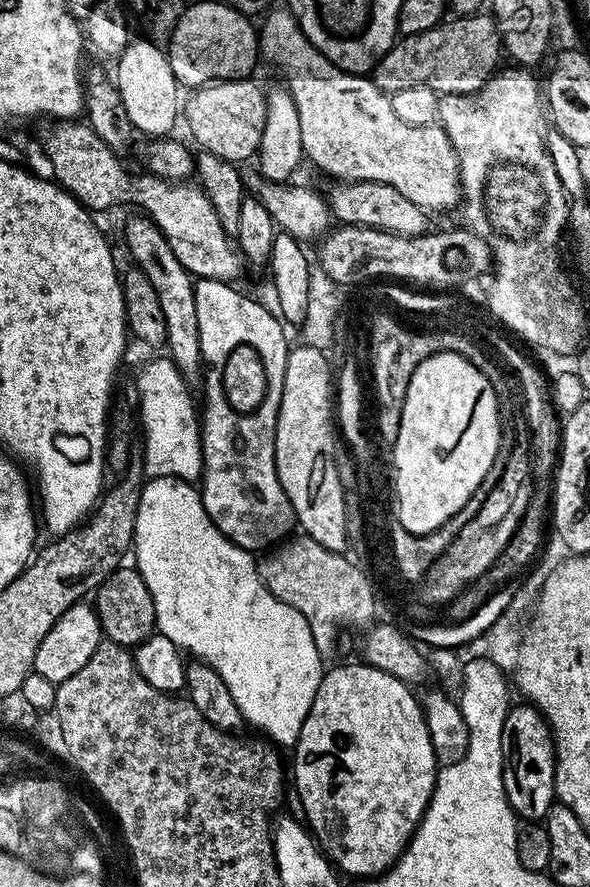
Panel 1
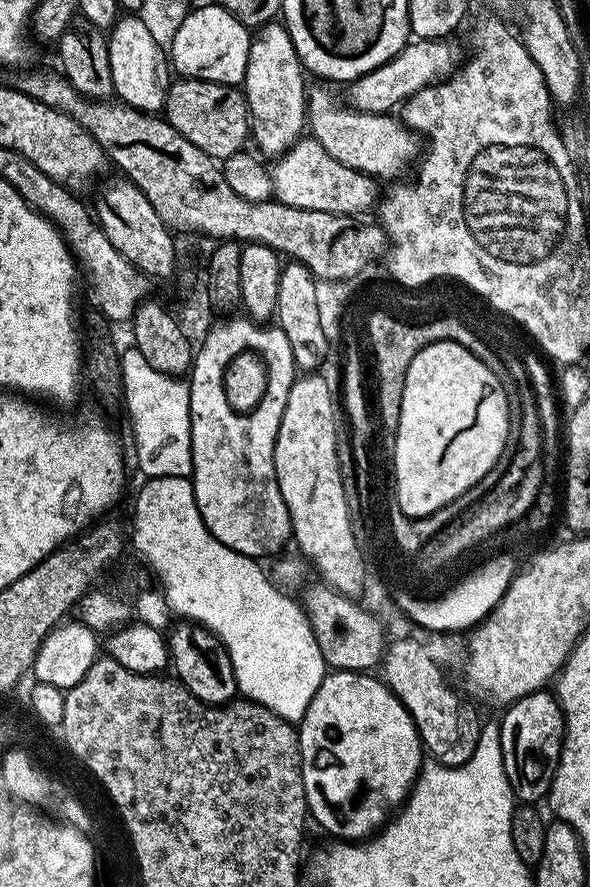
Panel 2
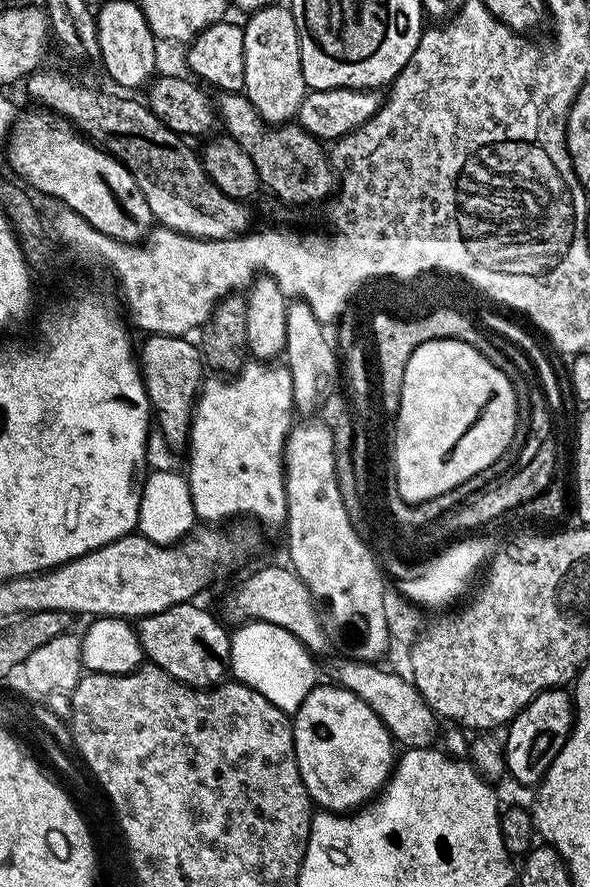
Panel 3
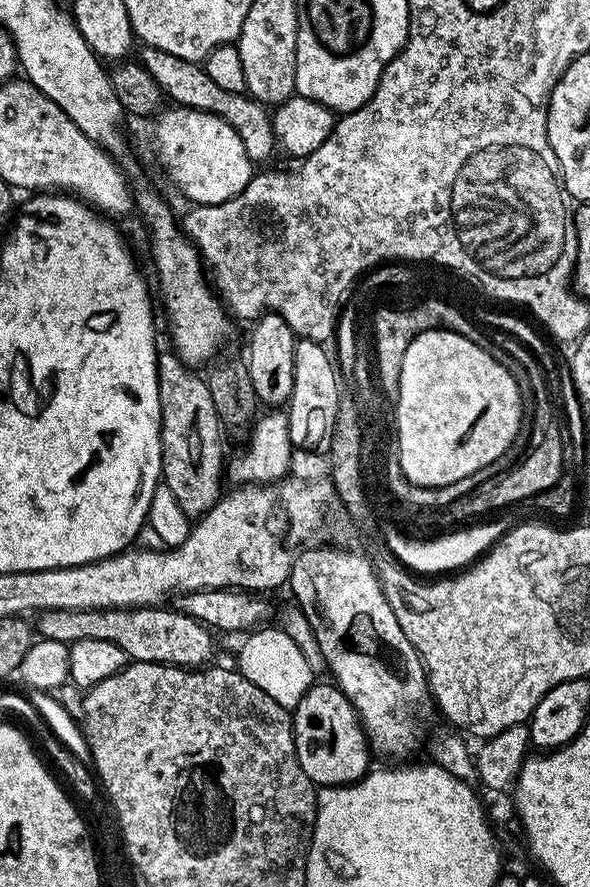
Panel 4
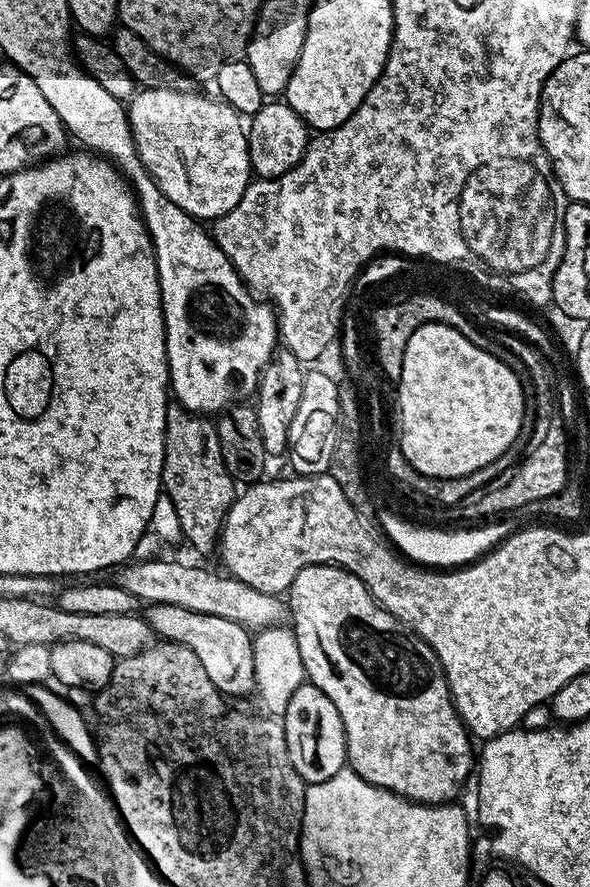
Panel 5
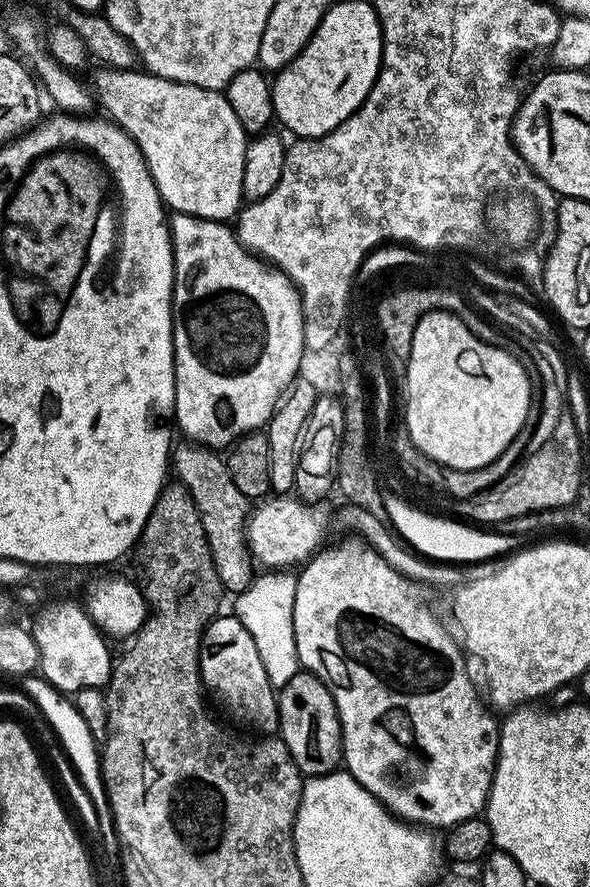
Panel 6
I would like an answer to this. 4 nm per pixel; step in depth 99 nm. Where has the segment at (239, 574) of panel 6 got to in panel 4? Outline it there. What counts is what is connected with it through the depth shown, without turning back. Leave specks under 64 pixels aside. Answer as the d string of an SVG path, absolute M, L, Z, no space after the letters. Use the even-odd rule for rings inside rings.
M161 351L156 357L162 484L170 490L179 511L181 508L191 518L199 518L220 500L220 483L225 483L226 480L226 455L224 456L224 444L220 441L222 425L207 379L185 364L175 351L167 351Z

